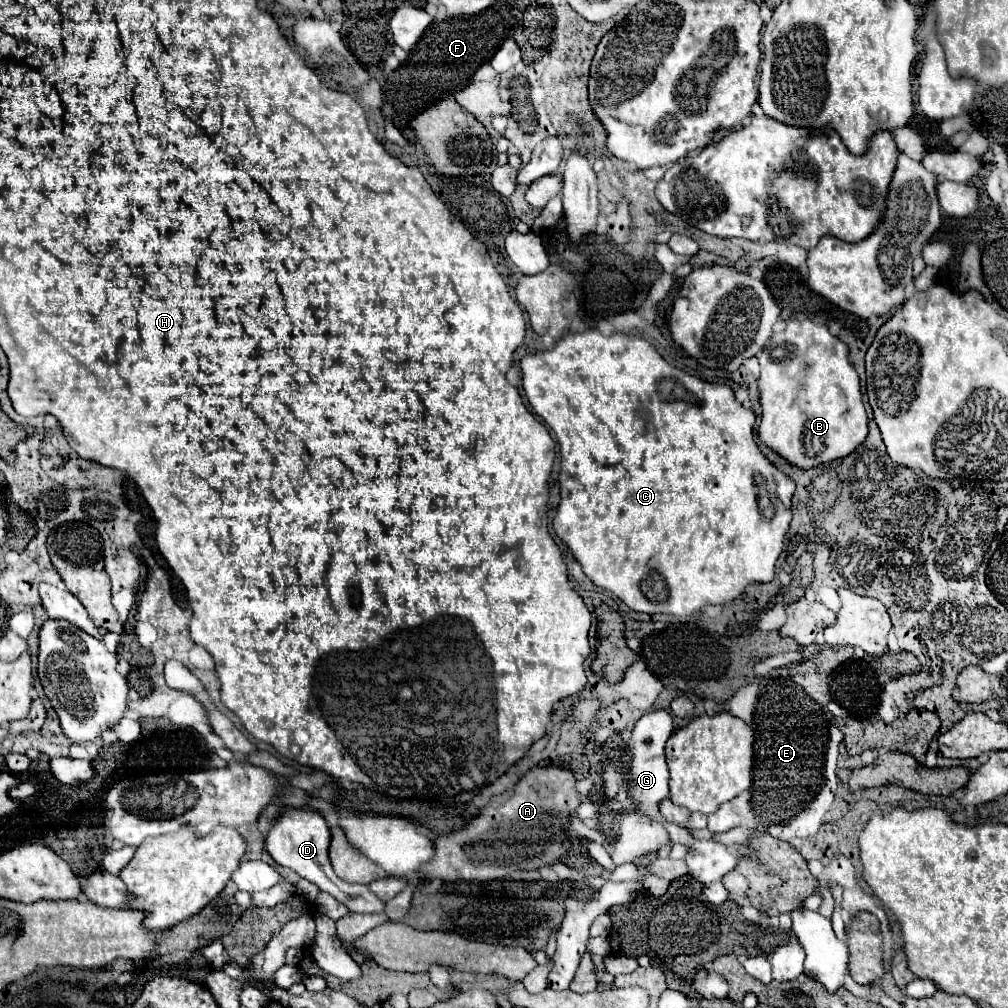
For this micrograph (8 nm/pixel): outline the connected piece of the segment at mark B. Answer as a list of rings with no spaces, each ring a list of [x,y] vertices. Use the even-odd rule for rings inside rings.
[[[790,318],[786,330],[774,334],[764,346],[760,360],[760,404],[762,422],[758,428],[760,440],[784,456],[798,468],[812,468],[816,464],[848,456],[868,434],[868,416],[862,404],[860,380],[854,366],[848,362],[848,346],[828,332],[826,324],[816,324],[810,318]]]

